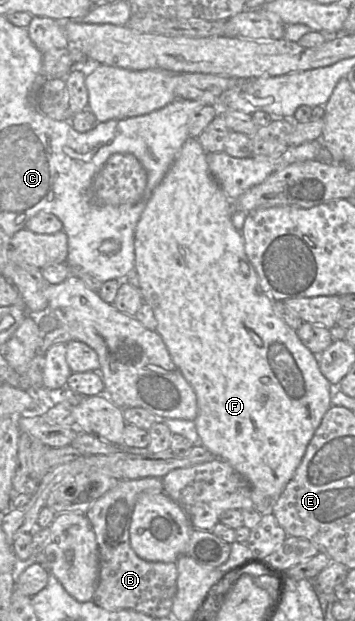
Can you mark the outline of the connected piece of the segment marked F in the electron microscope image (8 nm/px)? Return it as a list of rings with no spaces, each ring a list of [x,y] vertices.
[[[189,137],[184,142],[177,158],[165,174],[162,181],[156,186],[150,199],[148,200],[145,209],[143,210],[141,217],[137,223],[134,237],[134,253],[135,253],[135,267],[134,269],[138,273],[140,280],[140,291],[142,294],[143,302],[151,306],[154,316],[157,321],[156,332],[161,336],[163,342],[165,343],[171,358],[177,368],[180,370],[184,378],[191,385],[197,396],[197,405],[198,405],[198,414],[194,420],[196,430],[199,436],[199,443],[201,443],[205,448],[211,451],[217,458],[226,461],[229,463],[238,473],[240,473],[250,484],[252,488],[252,501],[254,505],[258,504],[273,504],[281,495],[287,483],[292,479],[295,474],[296,469],[300,465],[303,456],[305,454],[306,448],[314,436],[316,429],[319,427],[323,416],[327,410],[331,407],[331,394],[333,393],[333,386],[330,382],[324,377],[319,369],[319,364],[317,360],[317,355],[313,354],[299,339],[296,330],[288,326],[280,317],[276,315],[273,308],[273,300],[267,294],[263,293],[259,289],[259,279],[258,275],[249,261],[245,249],[244,249],[244,239],[241,231],[237,230],[231,220],[232,213],[234,210],[233,201],[227,196],[223,191],[219,183],[215,180],[209,170],[207,163],[207,152],[203,149],[202,145],[197,138]]]

